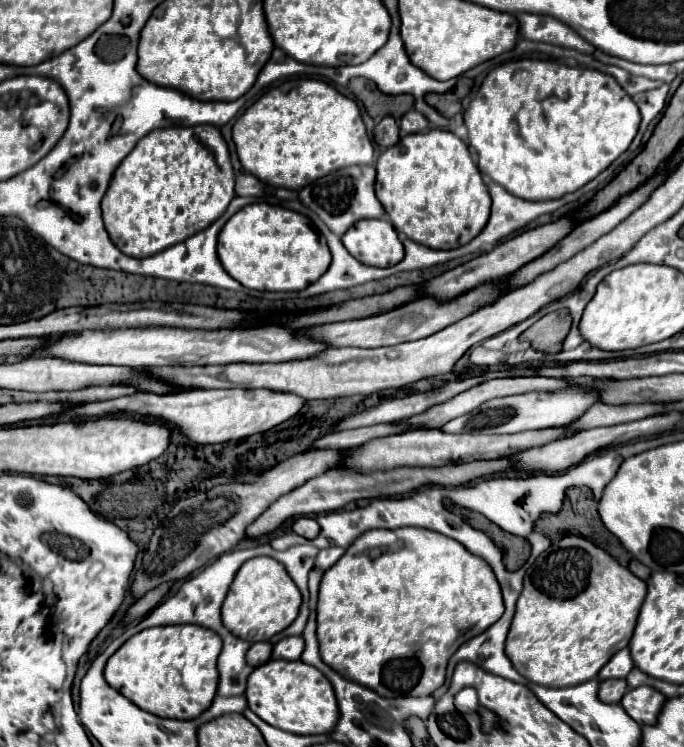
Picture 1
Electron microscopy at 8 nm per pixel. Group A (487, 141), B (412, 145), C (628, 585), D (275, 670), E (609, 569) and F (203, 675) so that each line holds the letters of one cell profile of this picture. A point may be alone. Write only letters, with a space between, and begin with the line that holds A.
A
B
C E
D
F

